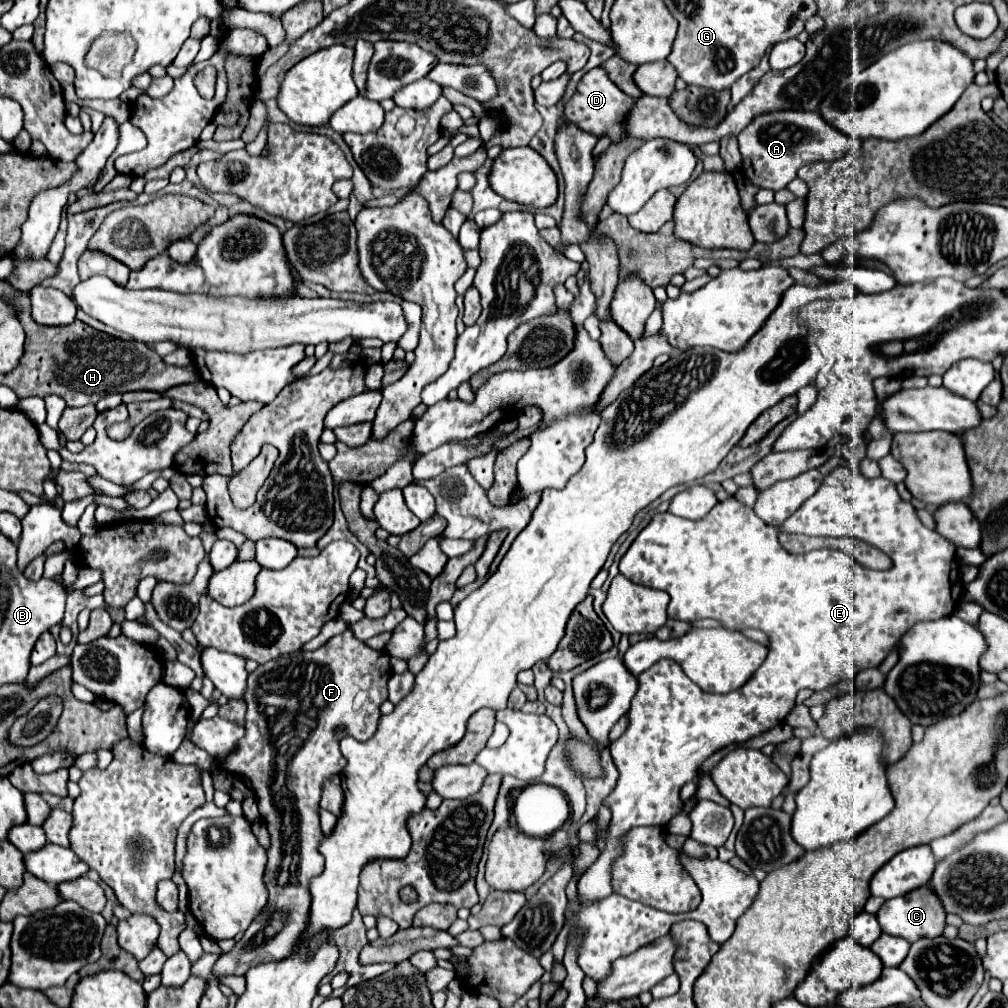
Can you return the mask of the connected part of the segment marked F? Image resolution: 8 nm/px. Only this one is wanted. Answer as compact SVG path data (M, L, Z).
M350 628L342 634L330 638L324 646L314 652L292 652L278 656L262 666L258 666L248 676L248 692L246 692L246 736L240 740L240 748L232 752L232 758L224 764L230 774L248 776L252 780L252 790L258 800L260 816L264 818L272 846L268 848L268 866L264 882L268 884L268 906L256 916L244 936L234 944L234 948L226 954L220 954L216 964L212 966L212 974L220 980L230 974L246 974L248 968L286 960L296 952L310 918L312 894L310 880L324 872L324 856L318 846L324 838L320 828L320 796L324 782L340 776L344 766L348 764L342 752L338 750L338 738L332 734L336 726L344 726L348 736L354 736L360 742L370 740L380 722L380 704L388 698L388 680L392 676L392 664L386 650L374 650L366 646L366 642L358 640Z

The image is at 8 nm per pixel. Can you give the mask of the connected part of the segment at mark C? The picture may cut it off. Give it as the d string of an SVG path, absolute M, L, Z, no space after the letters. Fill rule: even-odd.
M928 884L900 896L900 898L886 900L882 904L882 908L876 912L876 918L880 922L882 932L886 932L890 936L900 936L900 938L904 938L908 942L916 942L918 938L936 938L946 928L944 904Z

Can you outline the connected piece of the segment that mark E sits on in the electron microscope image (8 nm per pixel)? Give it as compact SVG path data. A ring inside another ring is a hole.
M850 462L850 466L840 466L836 468L834 472L828 474L828 478L824 478L824 484L820 486L820 490L810 496L782 526L770 526L770 524L764 524L752 508L746 508L744 504L740 504L736 498L730 498L726 502L718 502L712 512L702 518L702 520L686 520L686 518L680 518L680 516L674 516L670 512L664 512L664 514L656 514L652 518L652 522L638 534L638 538L632 542L632 546L628 548L628 552L622 556L620 560L620 572L636 582L636 584L642 584L642 586L648 586L648 588L658 588L658 590L664 590L670 594L670 614L678 614L680 620L688 620L688 622L694 622L694 620L700 620L700 618L716 618L720 622L724 622L726 628L730 630L740 631L742 629L754 628L762 630L766 636L768 636L768 656L764 660L764 664L756 670L756 674L738 690L730 692L730 694L708 694L704 690L700 690L692 680L688 680L688 676L684 672L644 672L638 676L638 692L634 696L634 702L632 702L632 708L630 708L630 724L626 728L626 732L614 740L610 744L610 754L612 754L612 760L620 772L620 778L618 778L618 784L616 788L612 790L612 794L604 800L604 804L610 806L612 810L612 826L610 826L610 838L608 838L608 844L606 844L606 850L600 854L600 858L590 866L590 870L578 880L578 894L580 894L580 902L584 906L590 906L590 904L596 904L596 900L602 900L606 896L612 894L612 886L610 886L610 866L614 862L614 858L622 852L620 848L620 842L616 838L620 838L626 830L630 830L632 826L652 826L652 824L668 824L668 820L680 812L682 808L682 800L678 796L680 788L690 782L690 780L696 780L698 778L698 768L700 764L712 756L716 750L732 744L732 742L746 742L766 730L770 730L772 726L776 726L778 722L782 722L786 718L786 714L794 708L794 702L796 702L796 694L800 688L812 688L812 690L824 690L828 688L830 684L838 682L838 680L854 680L856 674L864 668L870 668L870 666L880 666L882 660L888 656L888 652L892 650L892 646L902 638L902 634L912 628L916 622L924 622L924 620L938 620L938 618L944 618L948 614L954 612L954 606L958 604L960 600L960 570L958 570L958 560L956 560L956 546L946 540L944 536L940 536L938 532L934 530L928 530L918 514L916 514L916 508L910 504L910 502L904 502L898 492L896 492L896 484L892 484L890 480L886 478L874 478L874 480L868 480L860 474L860 468L858 468L858 462ZM780 532L786 532L786 534L806 534L806 536L851 536L866 542L871 546L880 548L882 552L886 552L894 566L890 570L870 570L870 568L864 568L862 564L858 564L850 554L844 554L844 552L838 552L838 550L812 550L808 554L790 554L788 550L782 548L782 544L778 542L778 536Z

